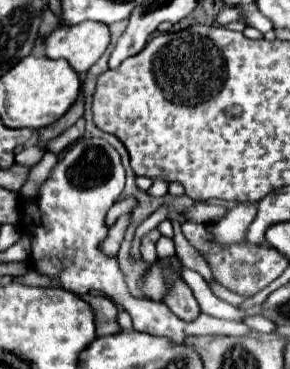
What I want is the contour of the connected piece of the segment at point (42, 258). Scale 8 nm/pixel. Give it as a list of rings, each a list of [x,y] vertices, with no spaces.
[[[80,140],[72,144],[62,162],[58,160],[52,176],[40,186],[38,198],[24,206],[22,230],[32,236],[32,266],[38,274],[58,282],[60,288],[78,296],[90,290],[104,292],[116,304],[122,304],[134,320],[134,330],[156,336],[168,336],[176,344],[182,344],[188,334],[226,334],[248,336],[252,330],[244,322],[220,320],[208,314],[200,314],[194,322],[180,320],[164,302],[134,298],[124,282],[116,256],[102,252],[102,242],[108,236],[106,212],[118,200],[124,188],[124,166],[118,152],[102,140],[98,146],[80,146]]]

